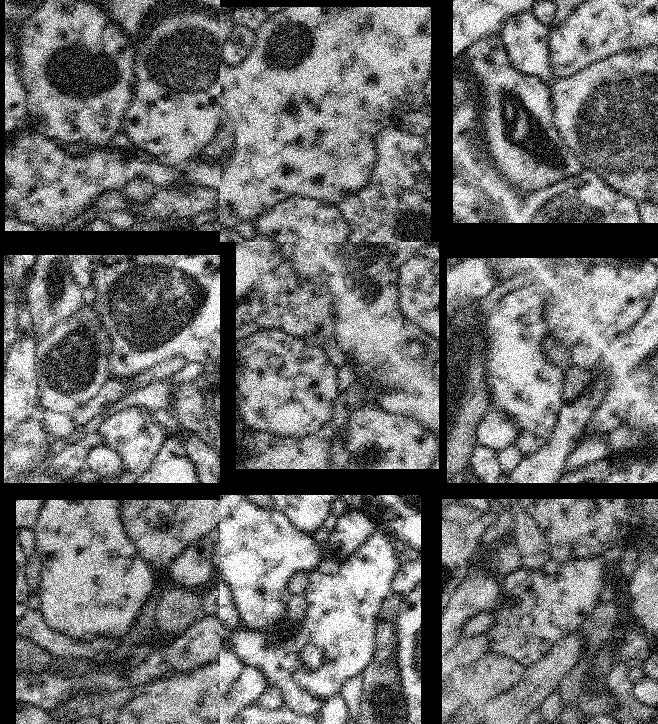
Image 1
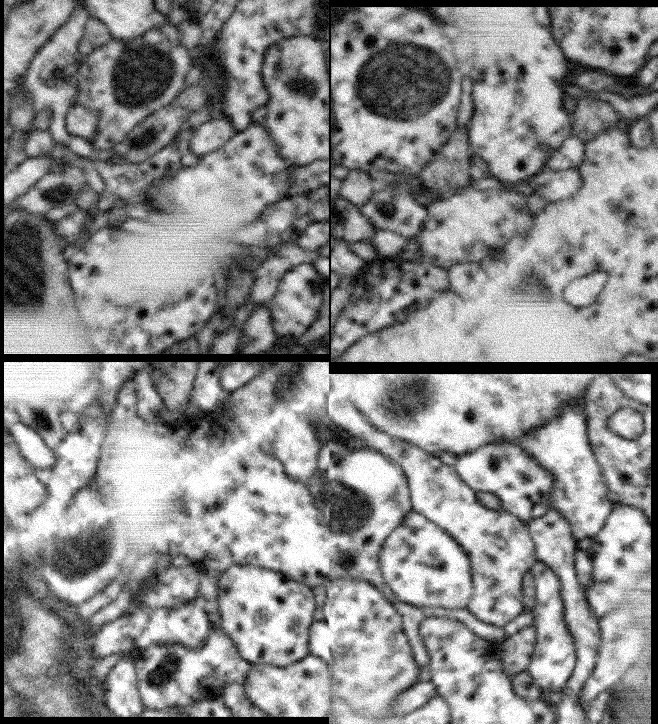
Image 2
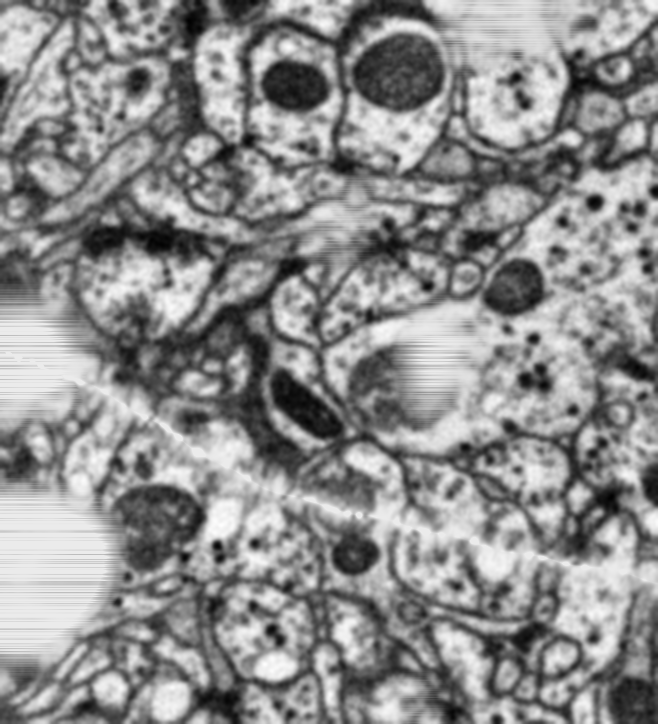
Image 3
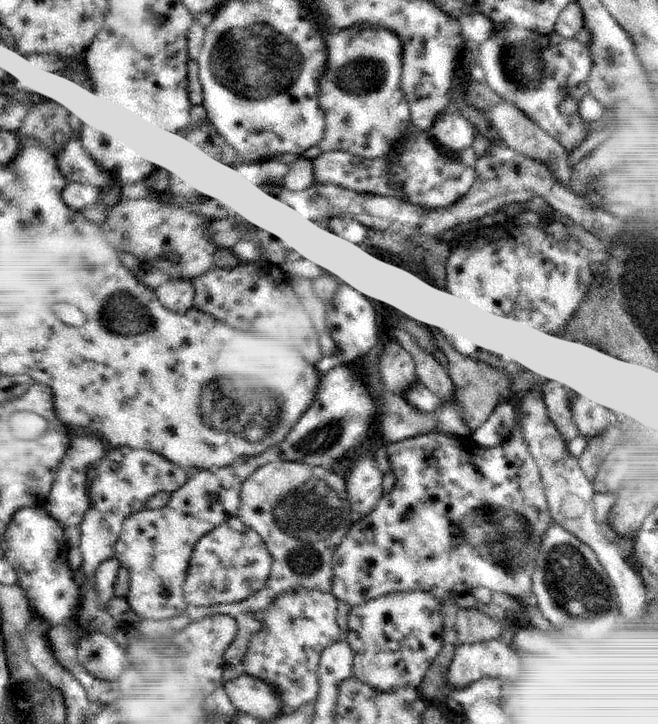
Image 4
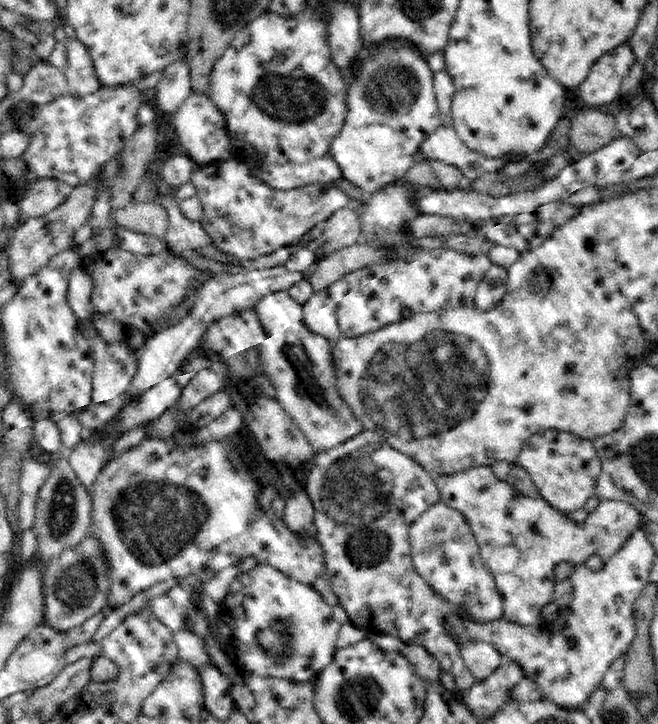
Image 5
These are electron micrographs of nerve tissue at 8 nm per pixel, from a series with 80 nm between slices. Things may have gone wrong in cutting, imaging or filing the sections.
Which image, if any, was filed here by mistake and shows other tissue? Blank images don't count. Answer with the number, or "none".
none

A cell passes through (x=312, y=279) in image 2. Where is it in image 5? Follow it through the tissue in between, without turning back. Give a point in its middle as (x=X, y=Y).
(x=282, y=315)

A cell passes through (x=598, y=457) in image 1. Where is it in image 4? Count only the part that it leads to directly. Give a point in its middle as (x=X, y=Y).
(x=493, y=431)

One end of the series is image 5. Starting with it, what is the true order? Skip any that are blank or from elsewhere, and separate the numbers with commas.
5, 1, 3, 4, 2

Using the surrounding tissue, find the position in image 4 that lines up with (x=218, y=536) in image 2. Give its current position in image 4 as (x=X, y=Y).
(x=441, y=562)

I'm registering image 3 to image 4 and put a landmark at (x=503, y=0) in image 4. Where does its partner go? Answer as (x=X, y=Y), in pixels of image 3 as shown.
(x=157, y=16)

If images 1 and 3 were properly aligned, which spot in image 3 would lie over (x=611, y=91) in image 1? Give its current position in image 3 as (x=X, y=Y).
(x=378, y=357)

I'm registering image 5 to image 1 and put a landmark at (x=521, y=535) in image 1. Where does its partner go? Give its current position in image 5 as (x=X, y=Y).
(x=68, y=51)

